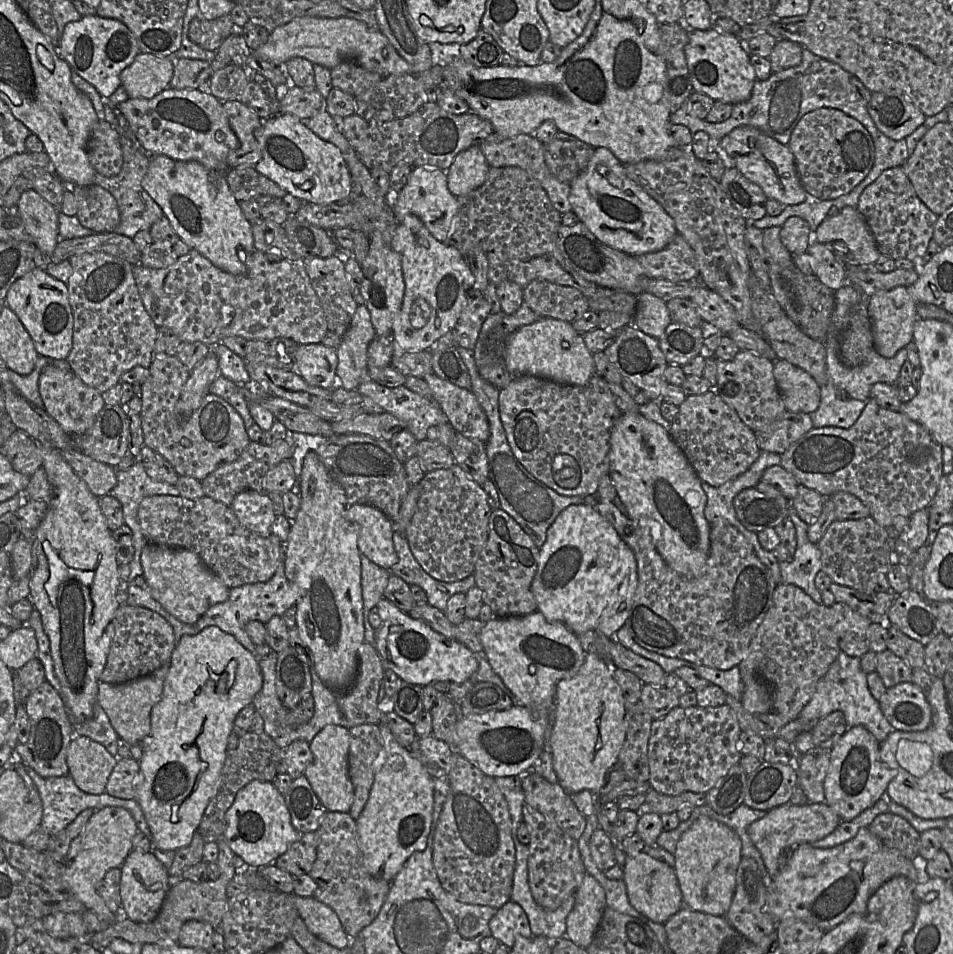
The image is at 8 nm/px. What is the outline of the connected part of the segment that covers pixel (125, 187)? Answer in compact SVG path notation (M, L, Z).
M104 100L104 104L105 120L109 122L120 134L123 163L119 174L114 177L105 177L96 172L95 176L97 177L98 182L94 183L109 191L118 204L120 211L120 223L116 228L115 233L133 239L135 234L141 230L150 231L151 226L161 219L164 216L164 213L160 206L142 187L142 180L144 179L149 167L150 154L145 153L145 150L141 147L139 142L134 142L128 135L125 135L120 127L116 109L108 106L106 100Z

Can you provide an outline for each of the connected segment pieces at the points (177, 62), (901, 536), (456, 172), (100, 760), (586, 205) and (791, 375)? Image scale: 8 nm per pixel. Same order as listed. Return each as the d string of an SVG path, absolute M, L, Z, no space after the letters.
M173 59L174 75L169 84L170 88L203 90L209 81L210 63L199 59Z
M928 508L915 511L909 516L909 522L903 531L898 533L894 550L900 553L913 552L925 545L928 536Z
M479 145L459 152L446 171L448 189L459 197L480 187L486 180L490 166Z
M74 736L67 750L68 775L88 794L106 792L117 761L101 743L86 736Z
M597 147L587 166L570 182L572 212L603 243L632 256L664 249L678 233L665 209L627 177L624 165L605 147Z
M777 358L774 362L774 378L782 395L785 408L791 412L814 412L821 399L820 386L804 369Z

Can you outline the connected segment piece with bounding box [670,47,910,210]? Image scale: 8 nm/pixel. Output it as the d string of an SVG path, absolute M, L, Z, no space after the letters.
M803 47L802 61L798 66L772 73L766 80L756 80L750 98L733 105L731 116L724 122L711 123L690 114L688 100L670 115L670 123L689 128L692 134L706 132L711 137L712 150L720 147L723 137L741 126L754 127L778 142L788 145L791 133L799 120L808 112L819 108L833 108L843 111L858 120L870 133L875 145L875 162L868 175L851 192L833 199L833 206L840 210L846 206L857 207L864 189L874 182L883 171L903 166L908 157L905 139L893 140L884 135L875 125L868 112L872 92L864 84L838 64L815 55Z

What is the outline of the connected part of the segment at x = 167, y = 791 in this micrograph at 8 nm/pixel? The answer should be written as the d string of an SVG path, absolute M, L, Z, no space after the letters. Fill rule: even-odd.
M208 626L196 635L183 635L176 645L170 658L170 668L164 681L161 699L154 705L151 711L150 731L142 740L143 756L139 760L140 773L136 780L136 801L141 807L149 825L152 834L151 842L155 848L176 851L190 844L194 833L198 830L209 802L216 793L217 784L227 756L228 738L232 732L234 720L245 706L252 703L255 695L261 690L262 685L263 676L256 657L240 644L233 635L222 631L217 626ZM231 660L236 660L237 662L235 672L228 670L228 663Z

